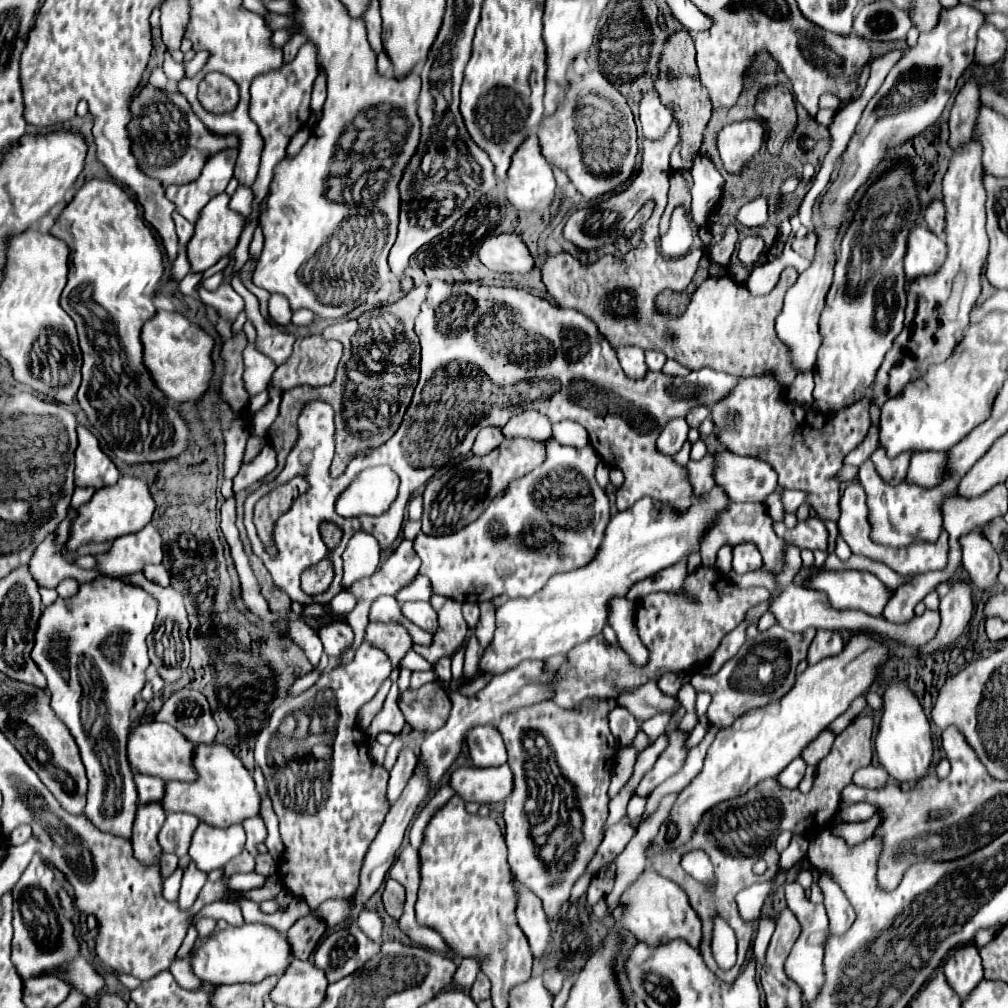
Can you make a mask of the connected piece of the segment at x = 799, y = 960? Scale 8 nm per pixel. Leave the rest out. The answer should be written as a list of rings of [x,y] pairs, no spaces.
[[[787,881],[784,884],[785,897],[787,907],[796,913],[800,925],[802,925],[802,937],[796,941],[788,961],[786,961],[786,973],[790,973],[790,979],[798,981],[802,985],[806,1003],[812,1003],[822,987],[824,987],[824,945],[828,939],[828,917],[826,917],[826,909],[824,905],[814,905],[805,895],[803,887],[795,881]]]

